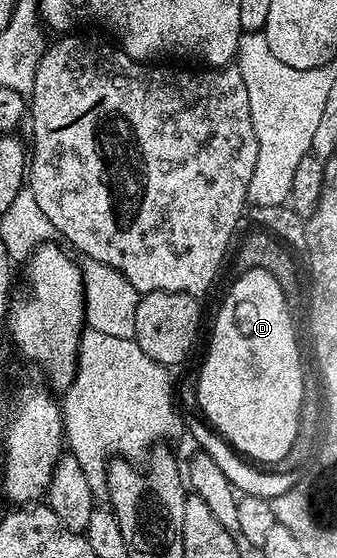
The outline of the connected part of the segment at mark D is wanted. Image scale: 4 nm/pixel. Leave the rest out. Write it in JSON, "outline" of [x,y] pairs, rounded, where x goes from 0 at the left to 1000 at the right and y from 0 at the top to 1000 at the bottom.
{"outline":[[[733,480],[715,491],[721,495],[662,534],[659,554],[635,573],[623,625],[588,674],[588,724],[623,767],[700,812],[745,826],[810,835],[825,823],[846,821],[878,792],[884,763],[896,758],[896,722],[914,701],[902,685],[911,661],[902,658],[902,631],[896,638],[896,624],[884,618],[884,595],[861,568],[861,545],[849,539],[855,525],[837,514],[837,504],[789,480]]]}

